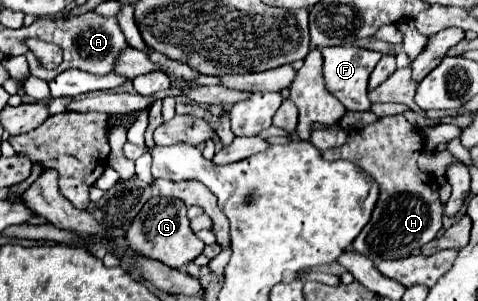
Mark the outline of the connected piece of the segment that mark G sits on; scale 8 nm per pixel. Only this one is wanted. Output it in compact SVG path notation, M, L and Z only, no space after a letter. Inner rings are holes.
M150 199L140 213L134 217L132 225L126 231L126 243L134 253L140 253L148 259L162 261L168 267L182 269L192 263L204 249L204 243L190 229L190 219L186 217L186 205L180 199Z

